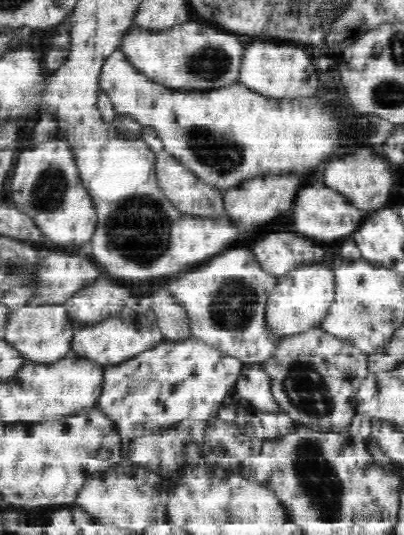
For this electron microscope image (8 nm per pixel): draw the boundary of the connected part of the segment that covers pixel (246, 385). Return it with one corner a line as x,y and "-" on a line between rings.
262,364
244,365
235,383
237,392
247,403
262,411
276,411
277,401
272,391
272,378

